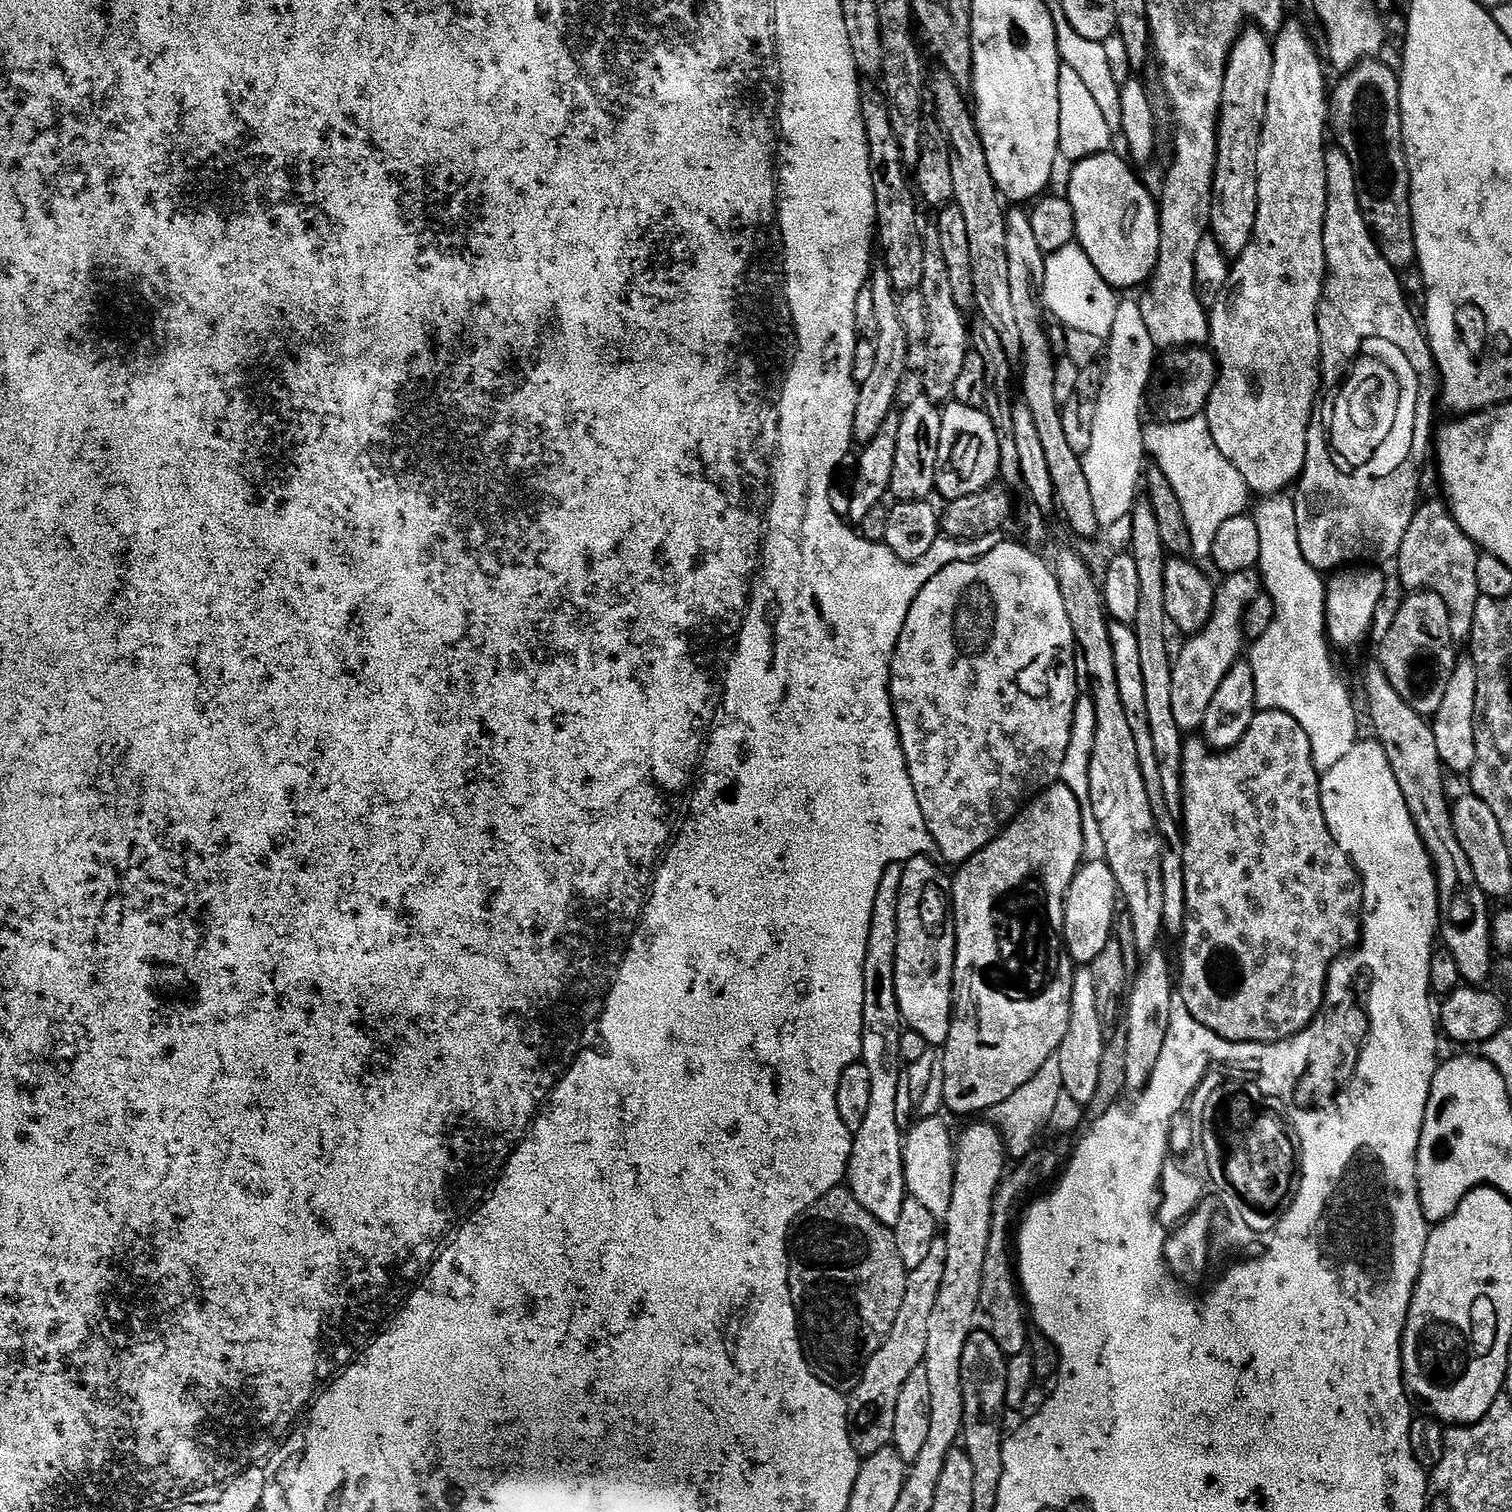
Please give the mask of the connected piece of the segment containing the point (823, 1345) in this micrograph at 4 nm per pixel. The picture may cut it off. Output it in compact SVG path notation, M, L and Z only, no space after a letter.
M841 1186L830 1190L830 1194L822 1194L822 1198L818 1198L818 1202L814 1202L814 1206L806 1209L792 1225L788 1238L788 1285L796 1316L800 1319L800 1339L804 1345L804 1357L823 1379L831 1383L832 1387L851 1390L860 1385L860 1379L866 1370L868 1359L880 1349L882 1342L886 1342L886 1338L894 1326L894 1318L898 1318L898 1310L902 1307L902 1298L906 1298L908 1274L909 1271L898 1252L893 1229L878 1222L878 1218L874 1218L874 1214L870 1214L870 1210L866 1210L866 1206L862 1206L862 1202L858 1202L858 1198L854 1198L854 1194L848 1191L847 1187Z

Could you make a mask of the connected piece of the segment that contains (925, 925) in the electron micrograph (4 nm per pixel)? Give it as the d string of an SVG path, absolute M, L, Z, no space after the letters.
M916 856L904 864L898 894L898 950L896 951L896 993L901 1021L926 1038L930 1046L942 1046L952 1025L952 979L956 965L956 918L952 915L952 881L935 859Z

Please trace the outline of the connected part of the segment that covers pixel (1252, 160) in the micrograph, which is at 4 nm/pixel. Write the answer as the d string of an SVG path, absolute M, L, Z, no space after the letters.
M1255 26L1245 27L1226 66L1220 120L1216 123L1216 173L1212 179L1210 234L1230 258L1238 258L1252 241L1258 210L1258 150L1268 105L1273 41Z

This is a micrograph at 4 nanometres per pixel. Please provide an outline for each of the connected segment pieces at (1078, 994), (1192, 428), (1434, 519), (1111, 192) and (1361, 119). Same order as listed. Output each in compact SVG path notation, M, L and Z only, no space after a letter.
M1080 966L1075 969L1070 994L1070 1026L1066 1038L1062 1038L1060 1051L1055 1059L1062 1066L1064 1092L1074 1098L1074 1102L1085 1106L1098 1091L1098 1073L1102 1066L1102 1050L1106 1043L1106 1033L1102 1018L1098 1018L1098 990L1094 986L1091 967Z
M1207 415L1186 418L1186 422L1156 426L1144 437L1144 446L1149 457L1154 459L1155 467L1170 478L1178 502L1182 502L1182 514L1186 514L1186 526L1190 526L1192 556L1211 557L1214 538L1218 529L1230 518L1245 515L1250 497L1248 483L1234 470L1234 466L1214 446L1214 434L1210 434Z
M1443 499L1426 500L1417 507L1406 530L1406 538L1402 538L1394 567L1400 571L1400 580L1408 590L1433 592L1442 598L1442 602L1446 602L1453 641L1467 641L1474 626L1474 606L1478 606L1481 597L1477 577L1481 553L1474 541L1458 526Z
M1109 150L1098 156L1091 156L1079 161L1068 180L1066 195L1074 210L1076 223L1075 243L1094 262L1094 270L1102 274L1102 278L1113 290L1120 288L1136 288L1147 285L1156 271L1156 263L1160 257L1160 210L1157 197L1148 193L1148 188L1135 176L1133 165L1123 155L1115 156L1115 151Z
M1369 58L1360 61L1351 72L1339 77L1340 85L1330 92L1330 132L1336 135L1335 143L1350 158L1356 171L1358 202L1364 221L1376 239L1378 250L1386 262L1397 270L1416 264L1416 243L1412 225L1412 203L1410 203L1410 174L1404 153L1402 118L1400 117L1400 78L1397 69L1383 64L1383 59Z

